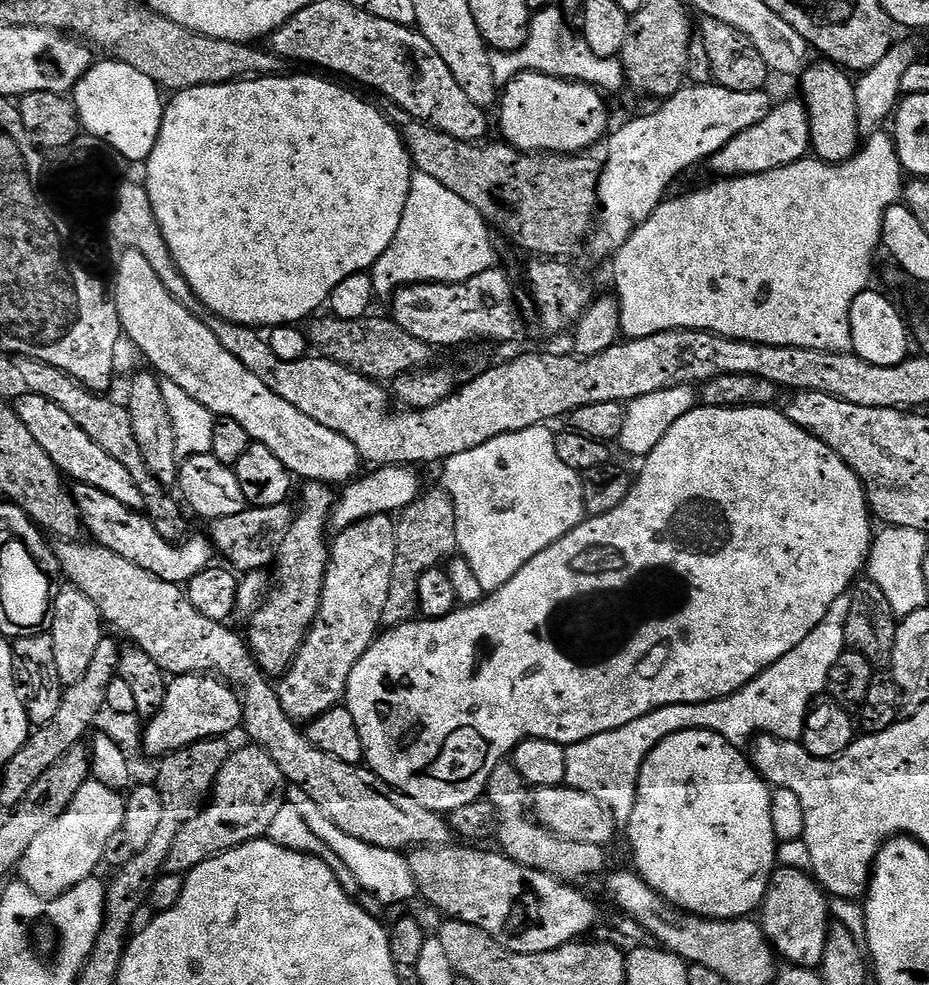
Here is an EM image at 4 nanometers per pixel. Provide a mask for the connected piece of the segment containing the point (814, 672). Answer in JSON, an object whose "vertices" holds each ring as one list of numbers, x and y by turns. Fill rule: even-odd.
{"vertices":[[845,594,826,610,826,618,790,650,778,662,774,662,758,678,751,680,746,687,730,694,721,700,714,702,702,702,701,704,671,704,662,706,618,730,610,730,598,734,594,738,586,738,586,742,567,745,566,748,566,784,567,787,577,788,602,802,610,810,610,814,615,818,617,825,626,826,630,822,630,814,634,814,634,802,636,801,636,791,638,790,638,778,646,758,670,734,678,734,682,730,710,730,726,742,737,746,744,746,753,738,763,734,766,736,777,736,780,740,799,741,804,735,804,723,808,717,810,709,813,707,815,698,819,692,823,693,828,687,830,678,830,666,838,662,840,655,846,651,844,642,844,627,846,626,847,616,850,614,851,595]]}

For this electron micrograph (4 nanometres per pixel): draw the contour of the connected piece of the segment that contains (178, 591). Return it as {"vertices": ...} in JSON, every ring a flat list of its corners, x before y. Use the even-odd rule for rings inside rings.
{"vertices":[[71,539,55,545,63,579,71,587,82,590,82,594,98,606,101,617,109,625,116,624,117,630,125,632,135,647,150,654,169,677,211,674,235,686,244,706,242,728,248,731,252,739,249,741,270,754,285,781,303,790,338,830,346,830,346,834,358,838,358,842,393,850,453,843,454,833,441,813,431,812,422,802,414,802,405,792,391,788,363,763,338,762,338,758,322,754,318,746,311,744,286,714,269,677,257,666,245,637,228,628,227,623,219,624,214,618,198,614,198,610,190,606,188,593,181,585,162,582,142,570,142,566,126,562,126,558,114,554,114,550,106,550,95,542,76,543,80,542]]}

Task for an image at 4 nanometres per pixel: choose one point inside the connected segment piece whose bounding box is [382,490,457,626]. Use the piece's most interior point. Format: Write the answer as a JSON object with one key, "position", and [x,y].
{"position":[426,530]}

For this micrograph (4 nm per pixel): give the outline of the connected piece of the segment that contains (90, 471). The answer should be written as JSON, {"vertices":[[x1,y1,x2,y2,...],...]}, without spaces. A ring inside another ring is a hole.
{"vertices":[[25,391,23,395,14,400,18,418,24,423,26,430,34,434,38,446,42,446,42,450,50,454,54,466,69,481,94,486,102,490,102,494,118,498,122,506,143,509,142,493,138,491,138,486,134,486,134,478,130,478,129,472,115,458,110,458,110,454,106,454,106,450,102,450,102,446,98,446,98,442,94,442,90,434,86,434,86,430,82,430,82,426,78,426,78,422,74,422,74,418,70,418,66,410,62,410,62,406,54,406,50,398,42,398,30,391]]}

